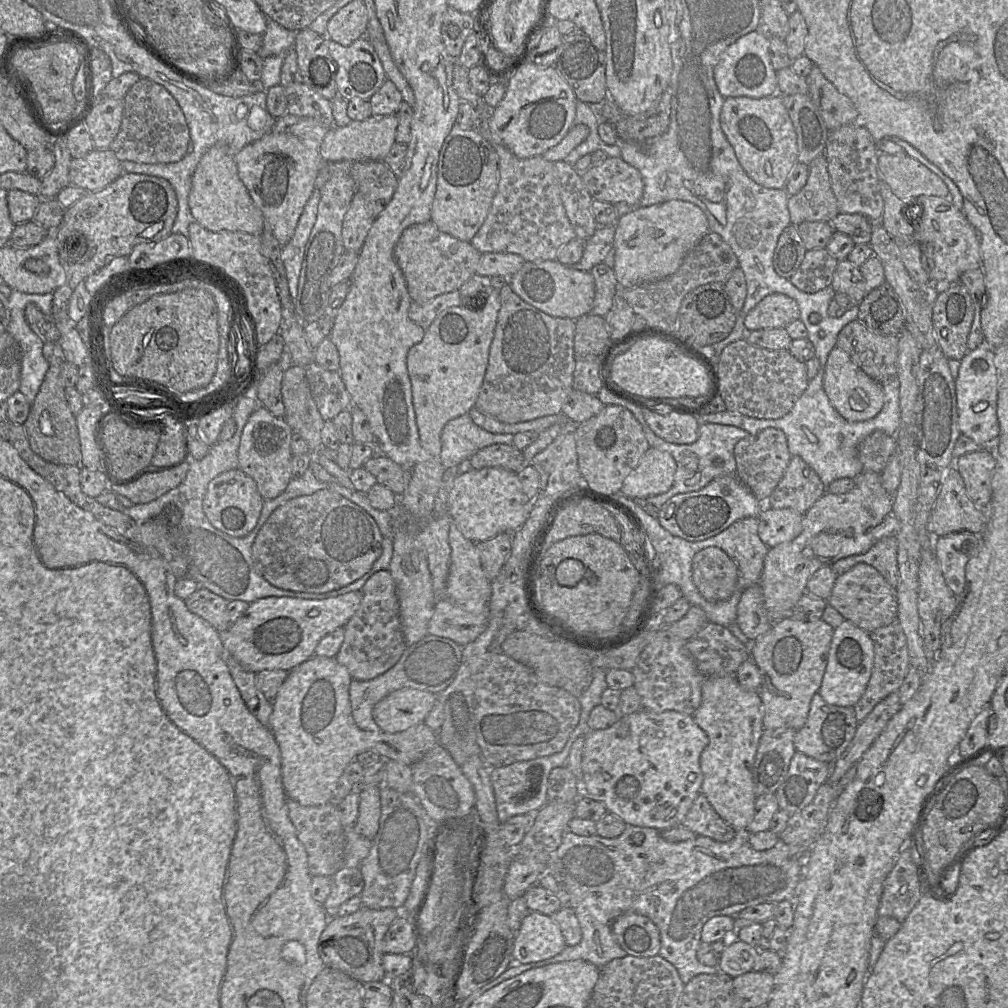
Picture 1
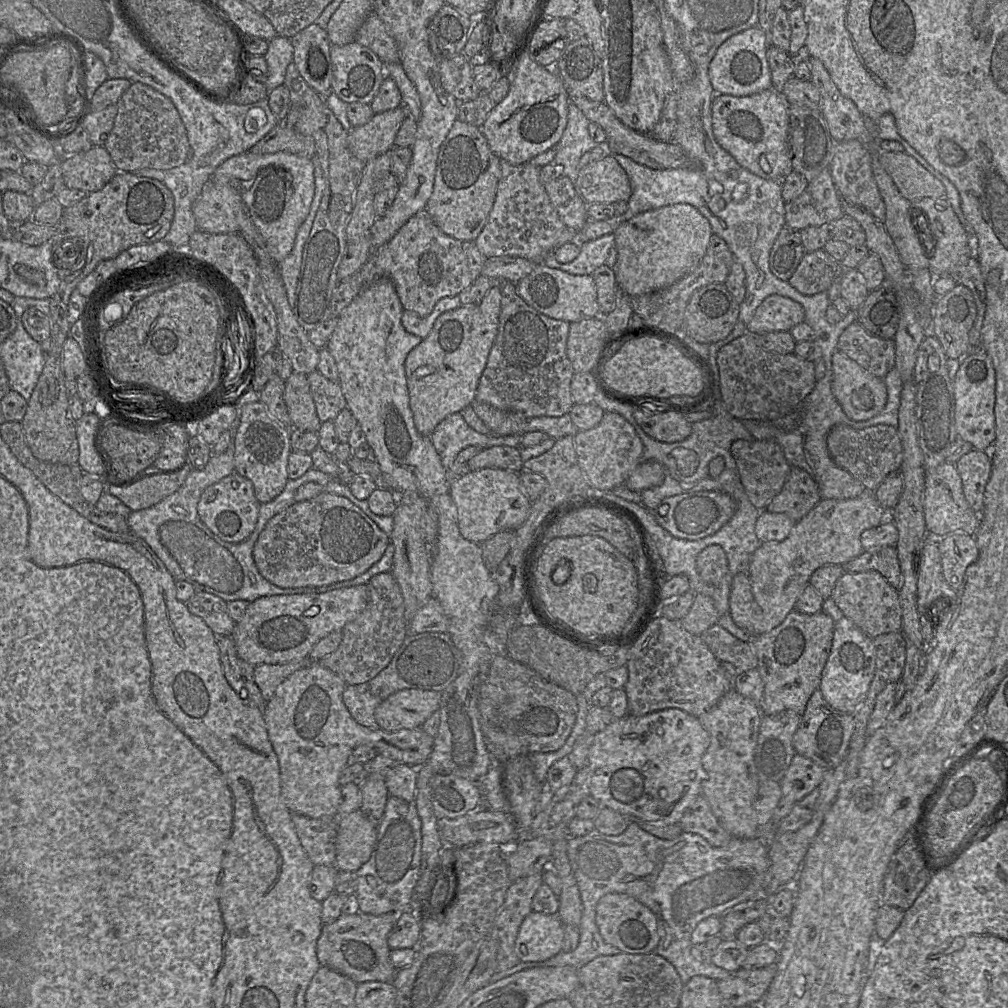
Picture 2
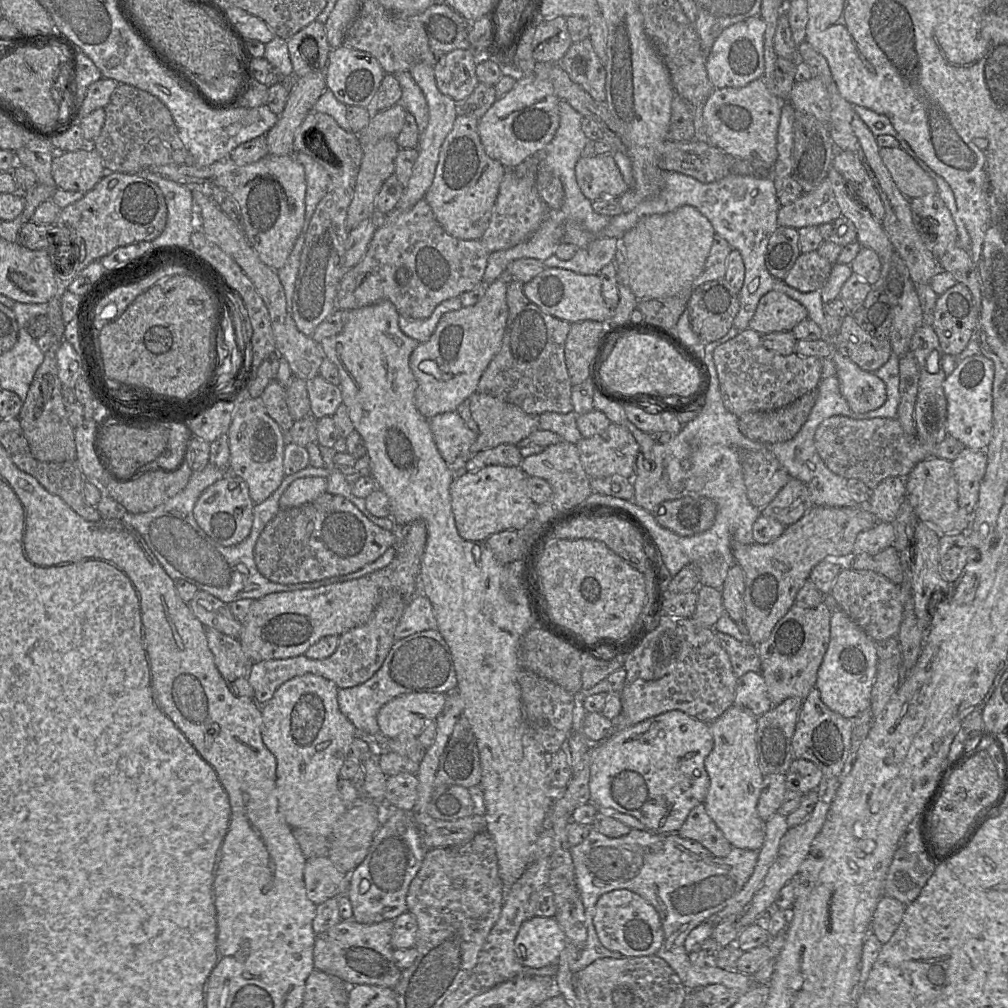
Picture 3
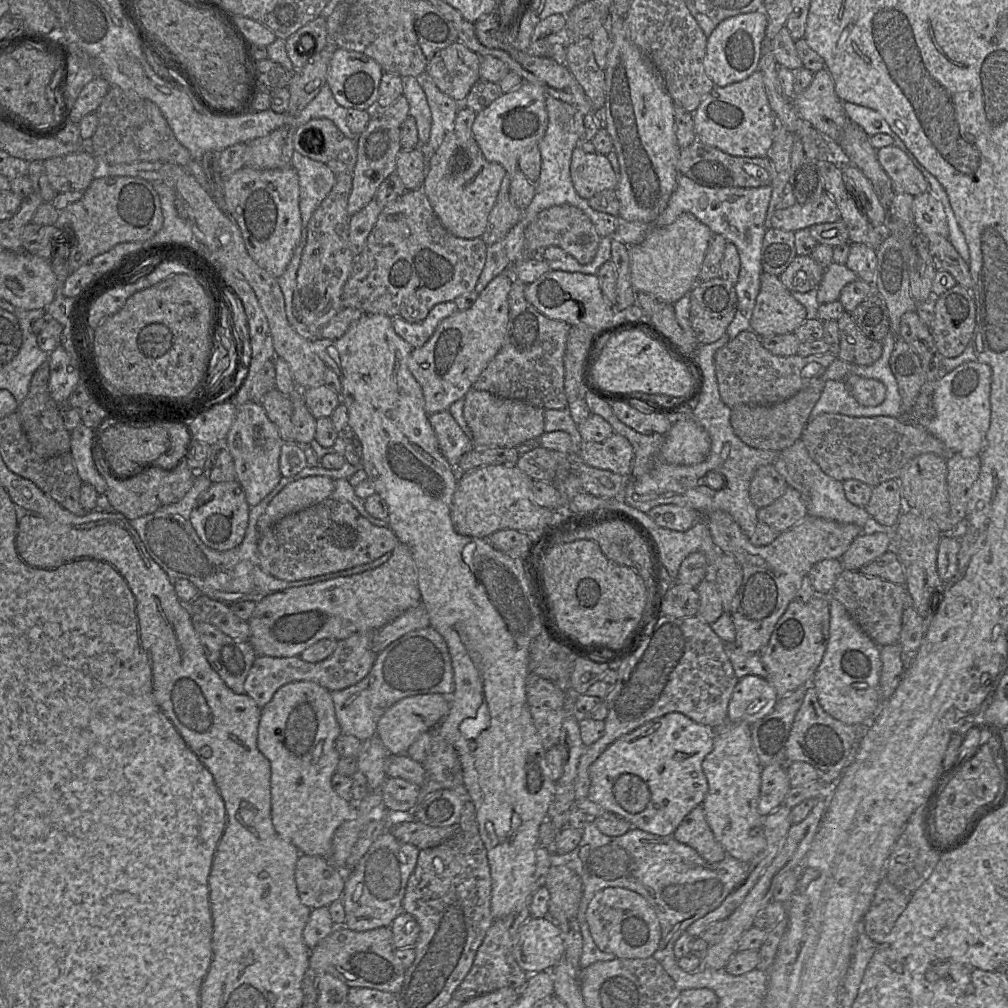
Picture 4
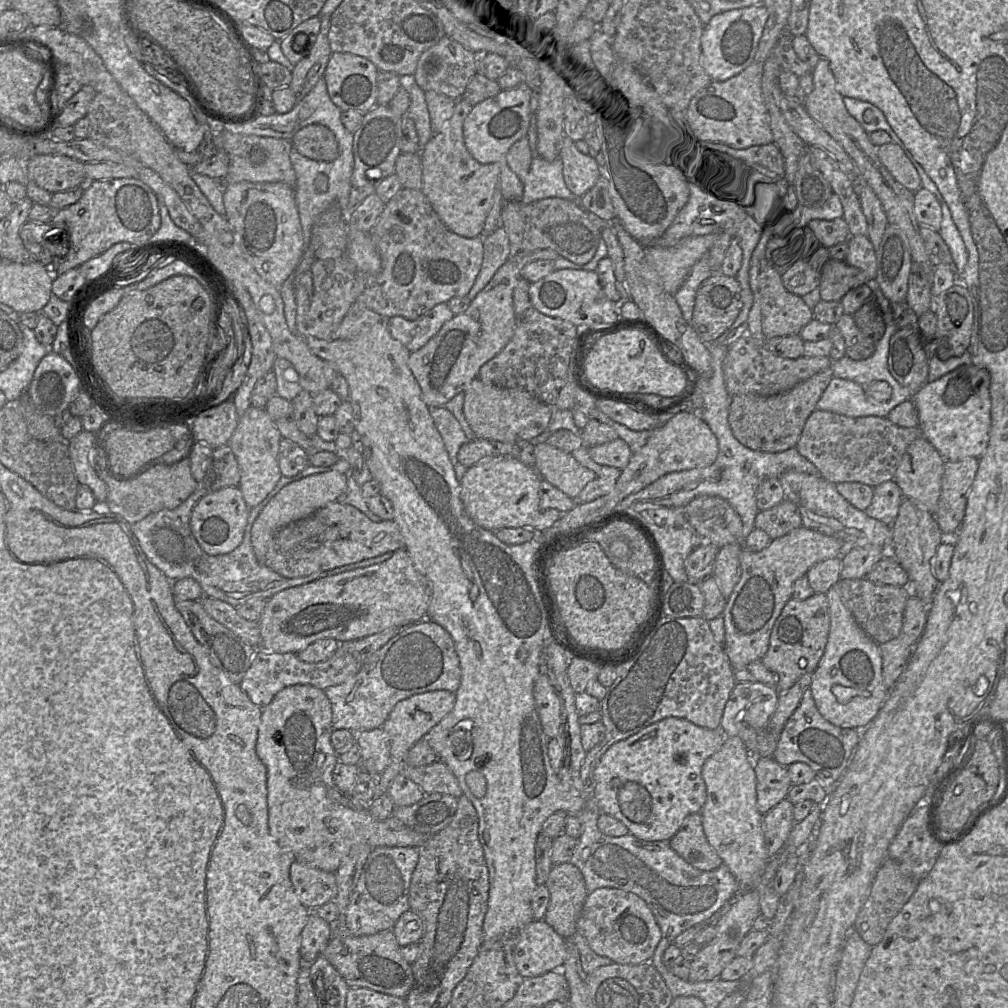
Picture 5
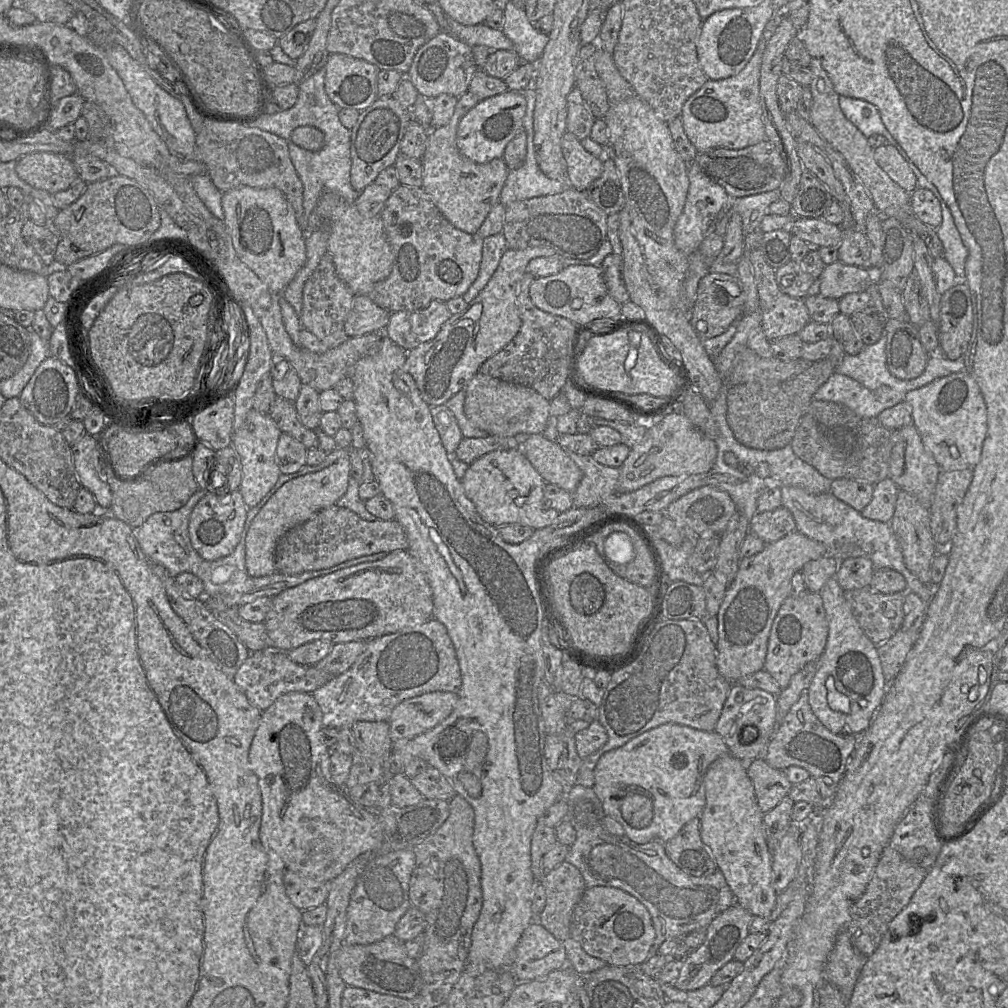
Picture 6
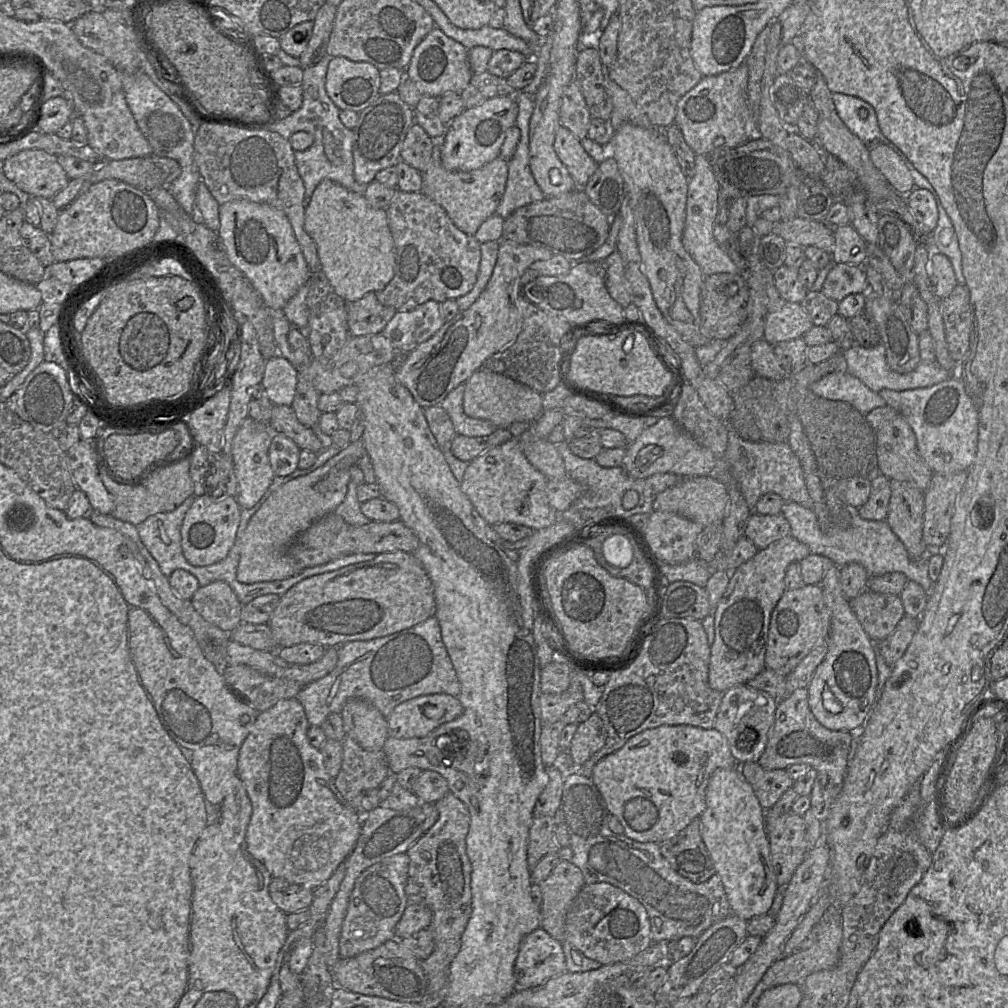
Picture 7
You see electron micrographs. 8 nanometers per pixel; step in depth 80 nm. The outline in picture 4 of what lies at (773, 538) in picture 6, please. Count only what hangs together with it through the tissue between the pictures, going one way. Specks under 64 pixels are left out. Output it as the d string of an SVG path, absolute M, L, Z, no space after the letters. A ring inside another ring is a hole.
M788 487L785 493L771 505L758 509L758 522L782 533L808 516L800 493Z

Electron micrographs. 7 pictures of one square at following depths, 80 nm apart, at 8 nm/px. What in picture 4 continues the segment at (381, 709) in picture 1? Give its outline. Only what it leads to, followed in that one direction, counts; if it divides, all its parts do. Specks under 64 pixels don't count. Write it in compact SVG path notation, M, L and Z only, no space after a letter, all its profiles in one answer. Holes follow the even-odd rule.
M419 694L405 697L392 705L378 720L376 735L390 755L405 754L414 741L424 732L435 728L448 714L450 696Z

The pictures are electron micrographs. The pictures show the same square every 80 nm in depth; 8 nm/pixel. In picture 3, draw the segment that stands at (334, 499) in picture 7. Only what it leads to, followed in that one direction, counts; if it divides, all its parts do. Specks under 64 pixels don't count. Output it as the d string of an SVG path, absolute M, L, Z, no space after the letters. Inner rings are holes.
M304 477L293 481L281 495L280 510L308 503L326 492L327 479L323 477Z

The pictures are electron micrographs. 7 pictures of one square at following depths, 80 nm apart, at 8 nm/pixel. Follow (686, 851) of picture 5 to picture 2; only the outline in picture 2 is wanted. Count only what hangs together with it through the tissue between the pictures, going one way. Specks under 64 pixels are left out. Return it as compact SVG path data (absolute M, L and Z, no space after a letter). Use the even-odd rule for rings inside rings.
M702 795L686 809L679 826L683 832L700 835L714 848L727 846L733 838L719 823Z

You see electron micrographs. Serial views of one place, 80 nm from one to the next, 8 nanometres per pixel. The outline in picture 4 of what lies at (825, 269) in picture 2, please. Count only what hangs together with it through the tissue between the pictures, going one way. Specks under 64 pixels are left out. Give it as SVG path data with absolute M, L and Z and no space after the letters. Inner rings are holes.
M797 255L779 278L790 292L806 293L818 290L824 271L811 255Z

